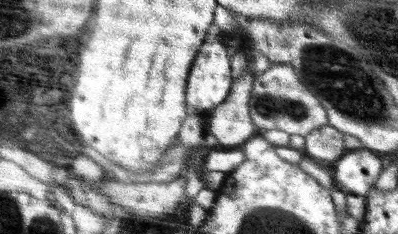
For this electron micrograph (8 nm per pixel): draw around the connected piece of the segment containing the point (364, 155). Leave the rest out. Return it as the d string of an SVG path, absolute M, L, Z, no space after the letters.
M353 150L335 166L335 180L351 194L366 196L381 173L381 160L371 150Z

